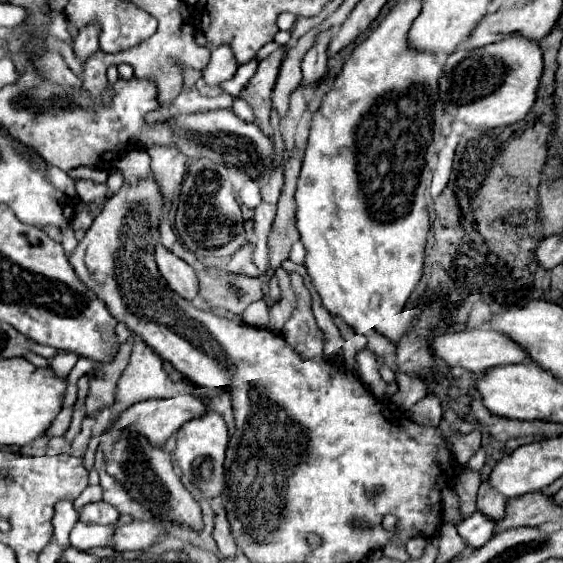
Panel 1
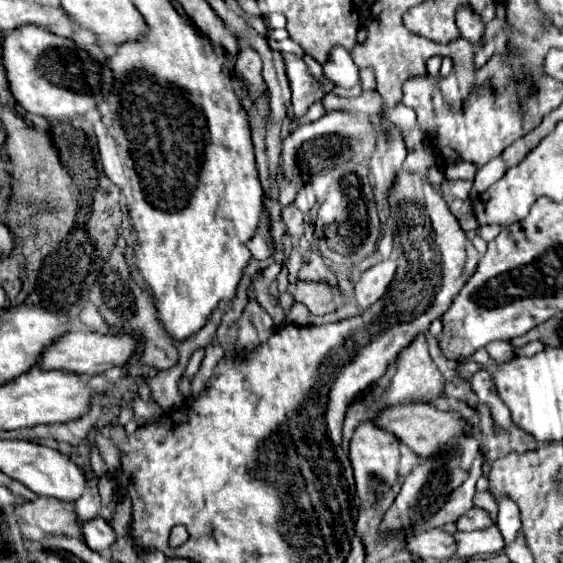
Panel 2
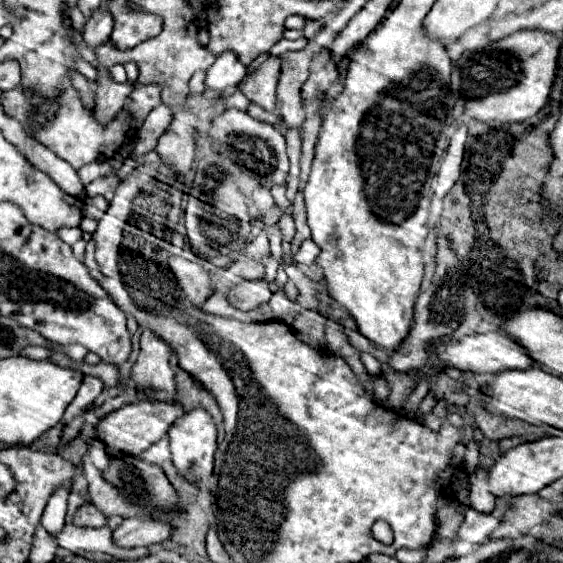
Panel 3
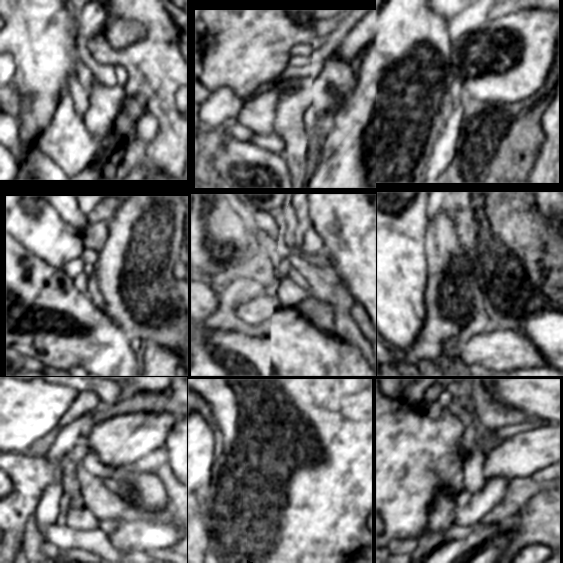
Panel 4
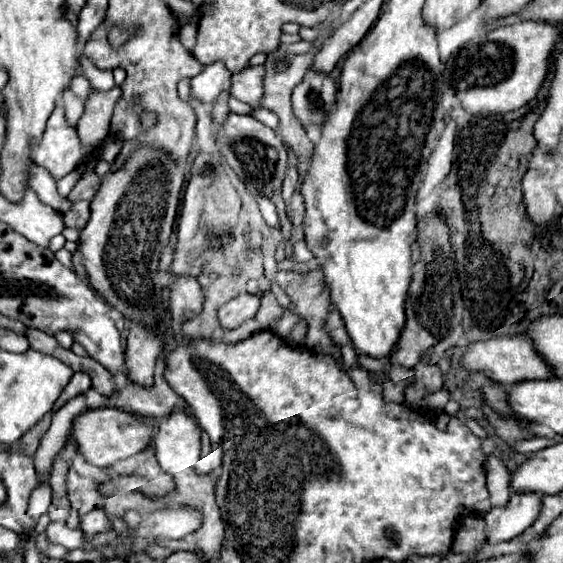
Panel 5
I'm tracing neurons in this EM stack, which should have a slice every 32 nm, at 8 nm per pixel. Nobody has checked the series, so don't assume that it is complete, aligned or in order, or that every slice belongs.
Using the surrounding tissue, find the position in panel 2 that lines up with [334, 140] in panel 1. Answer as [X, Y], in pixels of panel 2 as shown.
[224, 133]

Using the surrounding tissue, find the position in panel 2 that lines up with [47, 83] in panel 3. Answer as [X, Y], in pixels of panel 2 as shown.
[519, 74]

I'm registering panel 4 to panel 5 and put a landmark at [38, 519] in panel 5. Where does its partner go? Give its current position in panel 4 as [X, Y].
[26, 516]

